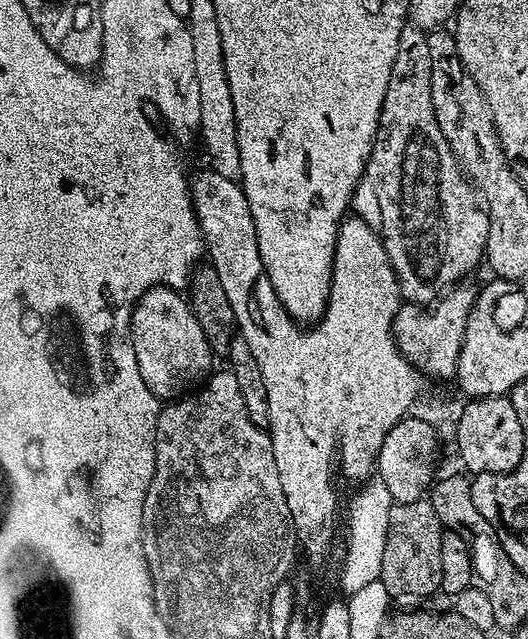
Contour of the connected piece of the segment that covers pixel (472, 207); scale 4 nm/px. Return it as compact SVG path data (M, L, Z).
M407 26L400 34L400 46L396 50L396 62L392 62L392 74L388 78L388 90L384 94L384 106L382 107L382 122L378 125L378 135L374 137L374 145L370 151L370 157L366 159L366 170L364 173L365 183L371 184L376 190L376 198L380 198L380 218L382 226L380 235L382 245L386 247L386 253L390 259L392 270L398 279L398 286L403 297L408 298L411 304L429 306L439 299L447 290L455 287L474 267L483 263L486 254L486 239L488 238L488 214L474 187L462 174L458 167L456 158L444 138L440 134L440 126L436 126L436 114L432 110L432 86L430 75L432 74L432 61L428 54L427 33L423 29Z

